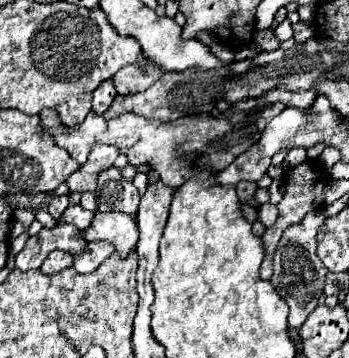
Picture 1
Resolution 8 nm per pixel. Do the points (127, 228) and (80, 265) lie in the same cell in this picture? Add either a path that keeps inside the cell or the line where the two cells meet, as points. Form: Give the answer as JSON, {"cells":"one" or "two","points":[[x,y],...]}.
{"cells":"two","points":[[87,242],[101,240],[111,241],[111,244],[113,244],[113,246],[115,247],[115,251]]}

